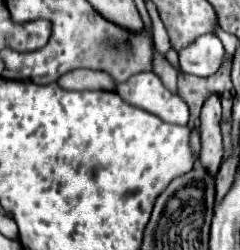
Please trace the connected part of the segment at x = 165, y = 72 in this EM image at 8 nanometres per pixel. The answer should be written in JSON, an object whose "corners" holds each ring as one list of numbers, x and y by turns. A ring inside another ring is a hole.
{"corners":[[152,49,154,53,154,61,152,61,152,71,162,79,164,87,170,89,172,93,176,93,176,83,178,83,178,71,166,61,166,57,162,57,156,49]]}

